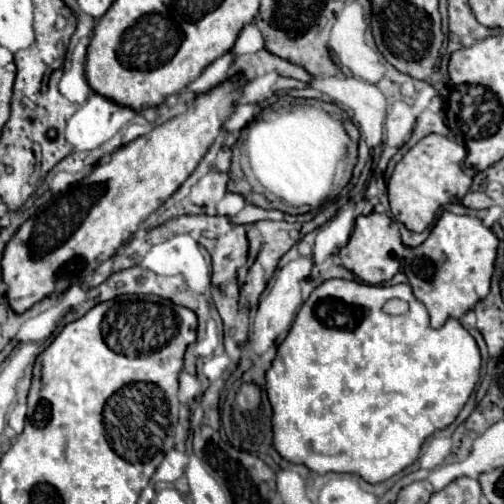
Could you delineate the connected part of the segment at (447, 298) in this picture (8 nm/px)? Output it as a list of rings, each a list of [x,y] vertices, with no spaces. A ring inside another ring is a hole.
[[[443,211],[439,221],[435,223],[435,227],[431,229],[427,241],[413,249],[415,257],[403,269],[409,279],[409,285],[413,289],[413,295],[427,307],[427,311],[431,315],[431,327],[435,327],[435,329],[443,327],[443,323],[449,317],[459,319],[461,315],[471,311],[475,307],[475,303],[479,303],[479,299],[485,299],[489,295],[491,277],[493,277],[493,269],[495,269],[495,257],[497,257],[497,245],[499,245],[499,239],[477,217],[455,215],[455,213]]]

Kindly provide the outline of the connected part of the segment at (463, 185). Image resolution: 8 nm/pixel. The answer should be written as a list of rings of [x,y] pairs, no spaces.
[[[435,133],[423,137],[415,147],[411,147],[397,163],[387,185],[393,217],[409,231],[421,233],[433,225],[439,207],[447,203],[461,203],[471,187],[471,177],[461,169],[465,155],[467,149],[461,143]]]

